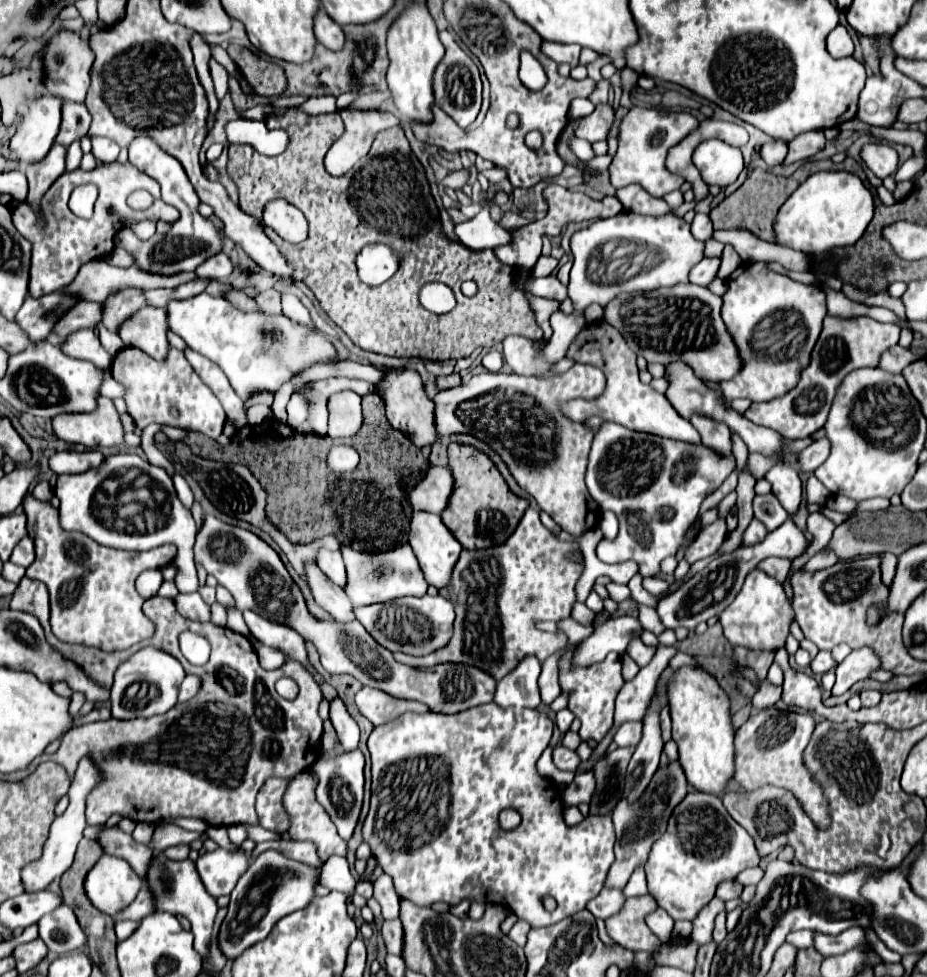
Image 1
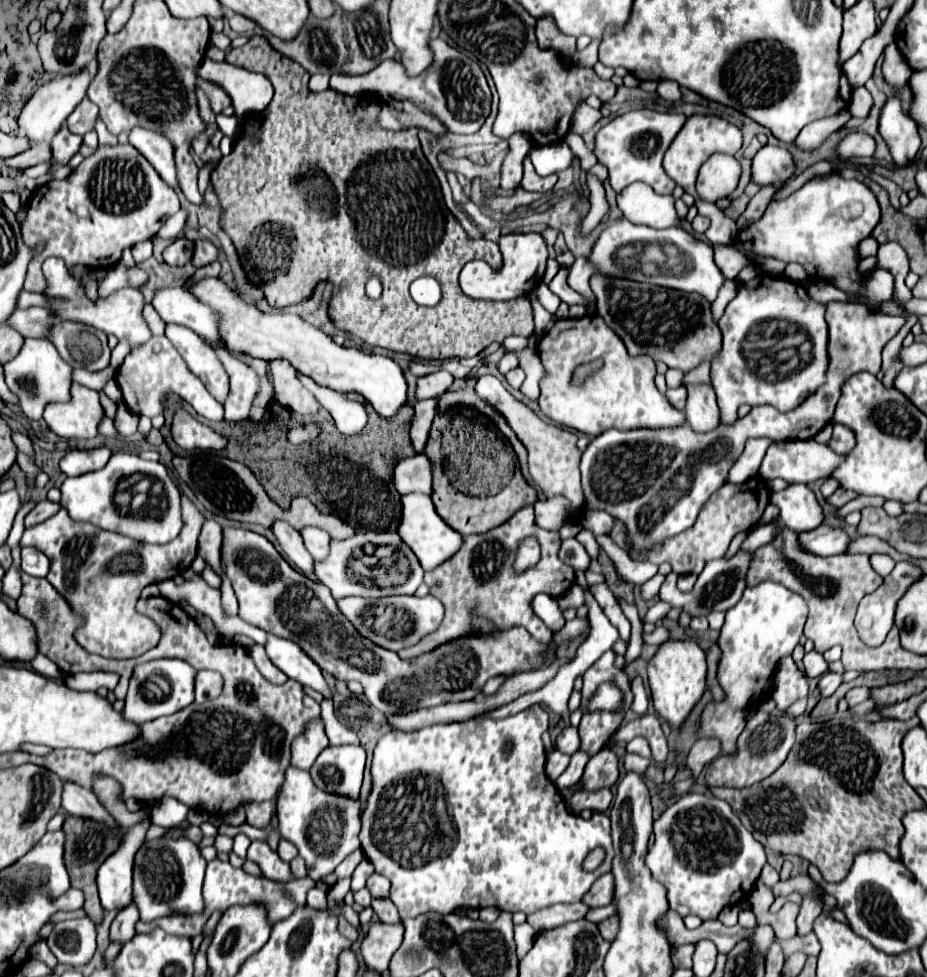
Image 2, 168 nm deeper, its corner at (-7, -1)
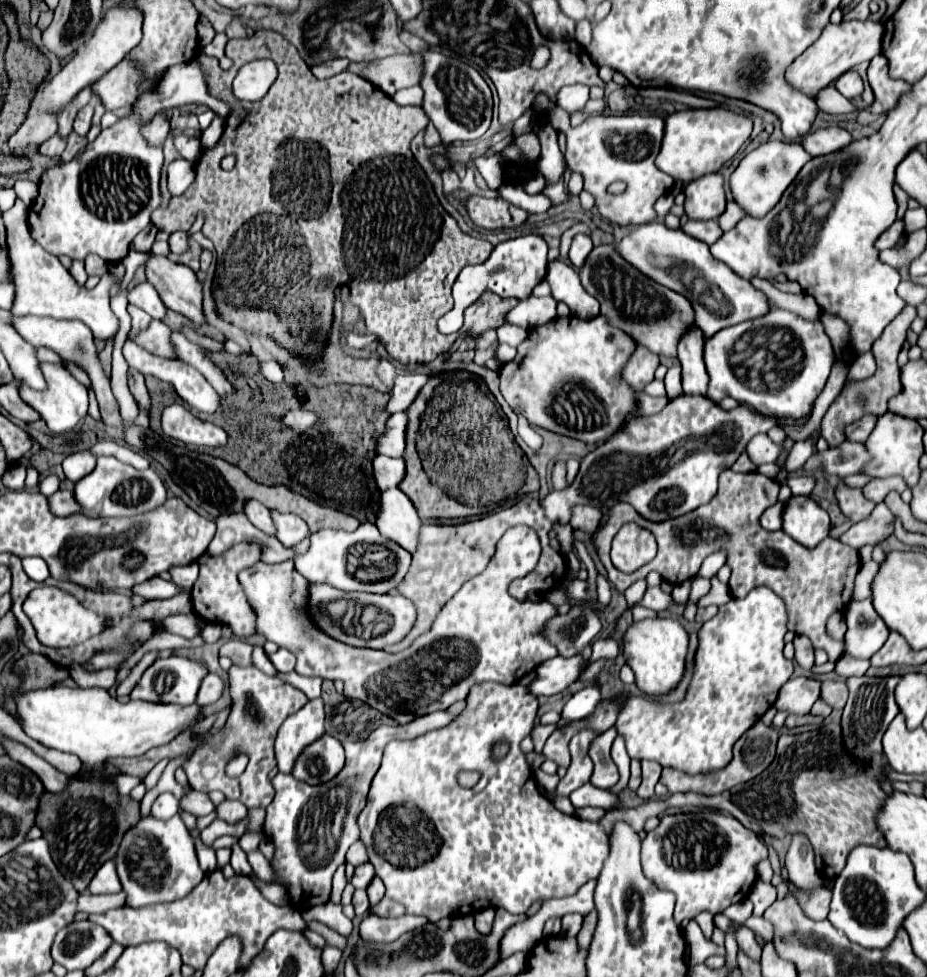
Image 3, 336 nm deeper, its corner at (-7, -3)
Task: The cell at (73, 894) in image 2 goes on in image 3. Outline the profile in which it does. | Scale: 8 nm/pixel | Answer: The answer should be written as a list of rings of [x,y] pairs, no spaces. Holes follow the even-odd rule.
[[[123,890],[117,894],[99,894],[99,896],[83,892],[79,896],[79,910],[89,914],[101,914],[101,912],[109,912],[113,908],[125,906],[125,900],[127,900],[127,894]]]

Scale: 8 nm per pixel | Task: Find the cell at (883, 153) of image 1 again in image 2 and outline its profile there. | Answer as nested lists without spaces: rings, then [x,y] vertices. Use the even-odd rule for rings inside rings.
[[[851,132],[845,136],[837,152],[845,158],[871,158],[875,154],[875,140],[865,132]]]

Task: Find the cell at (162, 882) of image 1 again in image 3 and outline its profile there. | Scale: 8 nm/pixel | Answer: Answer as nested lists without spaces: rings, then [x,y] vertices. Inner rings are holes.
[[[141,816],[139,822],[123,834],[119,850],[115,854],[115,868],[119,882],[127,892],[127,906],[131,908],[171,902],[187,896],[205,876],[197,862],[193,838],[179,816],[173,816],[169,820]]]

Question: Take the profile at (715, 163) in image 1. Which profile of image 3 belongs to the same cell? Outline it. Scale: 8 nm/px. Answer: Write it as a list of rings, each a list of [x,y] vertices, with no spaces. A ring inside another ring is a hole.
[[[705,174],[685,186],[685,214],[689,220],[717,220],[725,212],[721,174]]]

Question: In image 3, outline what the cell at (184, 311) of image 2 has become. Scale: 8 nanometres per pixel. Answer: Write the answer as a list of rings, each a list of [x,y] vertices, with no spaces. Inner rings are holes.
[[[143,282],[143,284],[133,286],[129,290],[129,294],[127,294],[127,300],[129,300],[129,304],[135,304],[141,310],[145,310],[151,318],[163,320],[163,316],[167,312],[165,304],[161,304],[161,298],[157,296],[157,290],[149,282]]]

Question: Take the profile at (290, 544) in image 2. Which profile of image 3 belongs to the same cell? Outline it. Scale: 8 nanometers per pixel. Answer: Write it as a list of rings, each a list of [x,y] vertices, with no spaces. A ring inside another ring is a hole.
[[[247,500],[245,506],[243,506],[243,514],[249,518],[249,522],[253,526],[257,526],[259,530],[273,536],[273,520],[269,520],[269,510],[261,502]]]

